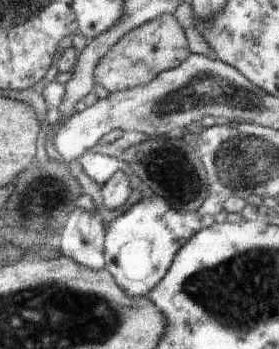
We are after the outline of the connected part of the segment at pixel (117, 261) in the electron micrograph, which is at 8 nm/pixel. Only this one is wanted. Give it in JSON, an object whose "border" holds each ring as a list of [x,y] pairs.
{"border":[[[151,194],[141,198],[130,209],[105,224],[104,253],[107,258],[107,265],[105,265],[107,271],[116,278],[116,282],[130,296],[147,296],[167,275],[168,269],[181,247],[203,229],[201,218],[197,212],[182,212],[175,209],[160,195]]]}

